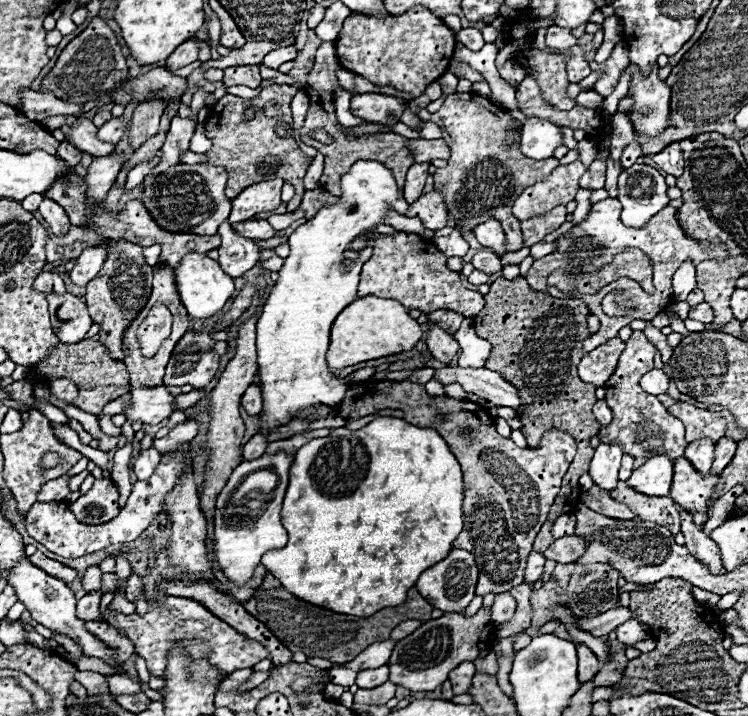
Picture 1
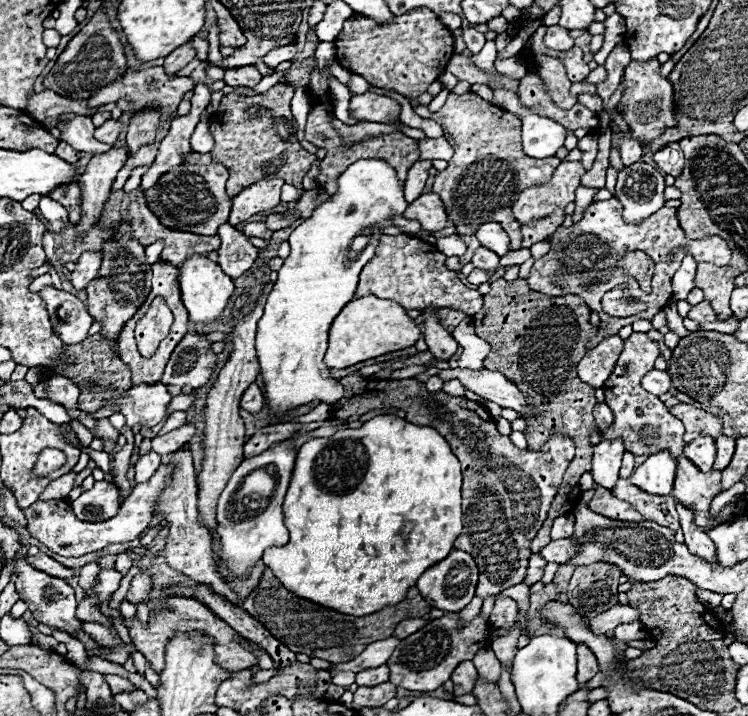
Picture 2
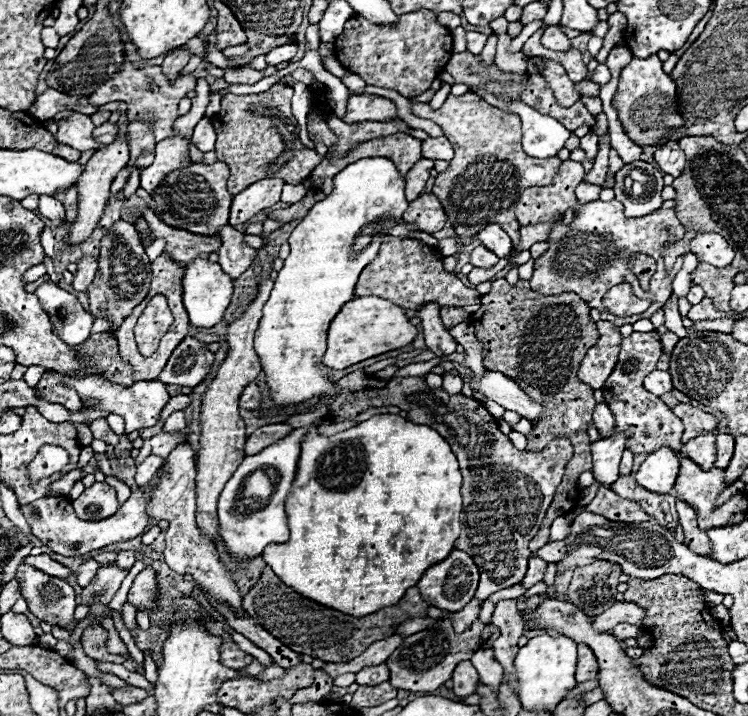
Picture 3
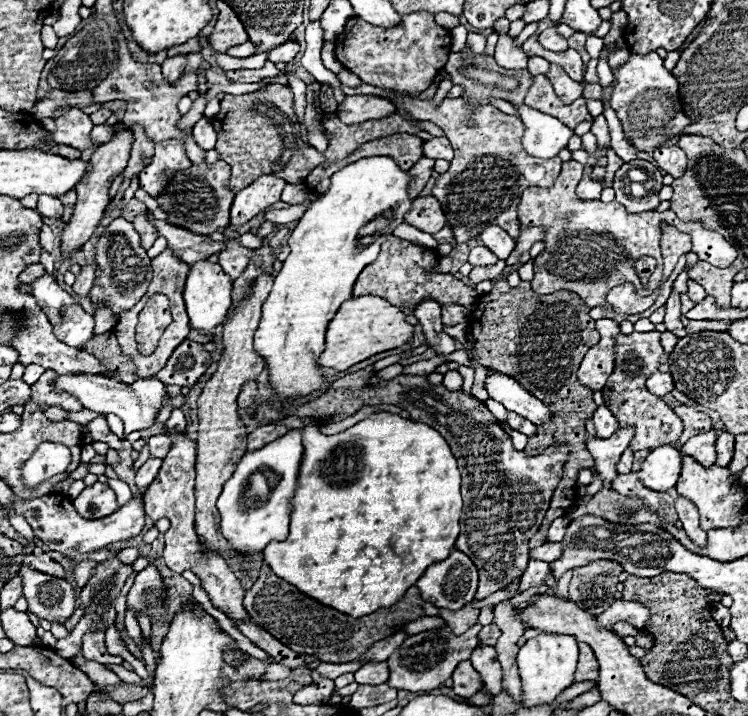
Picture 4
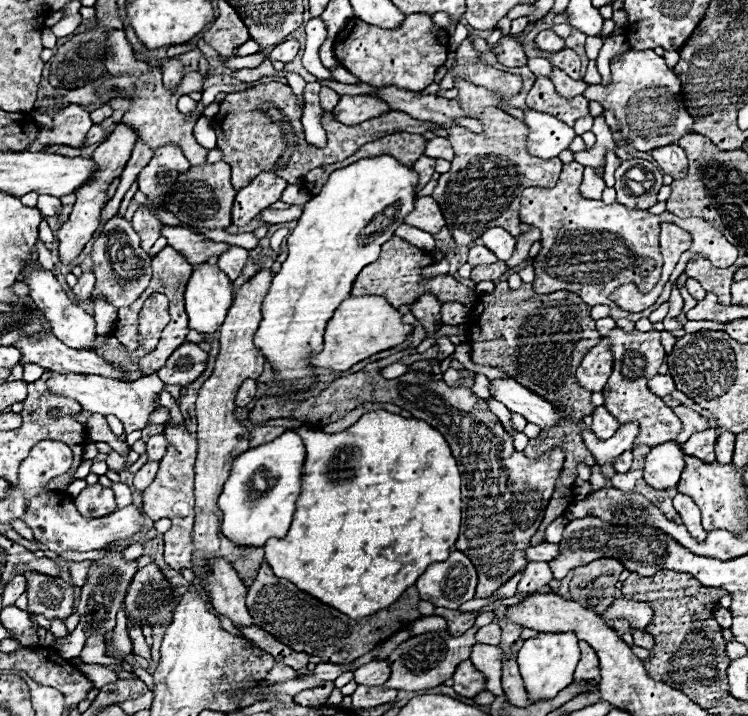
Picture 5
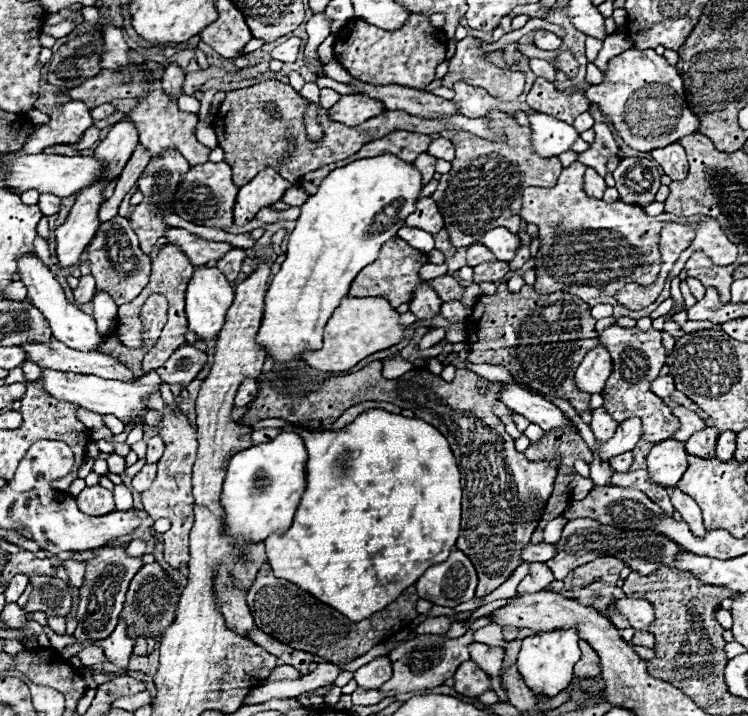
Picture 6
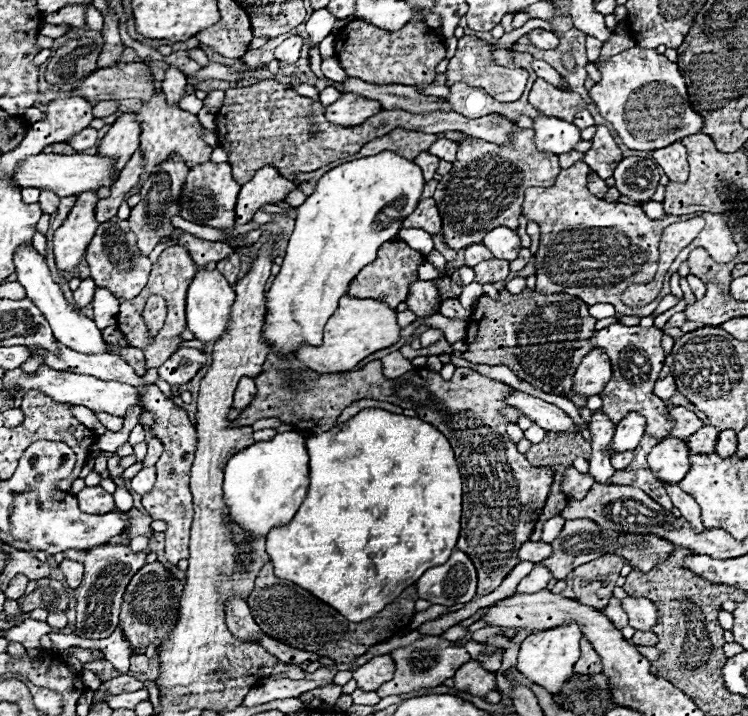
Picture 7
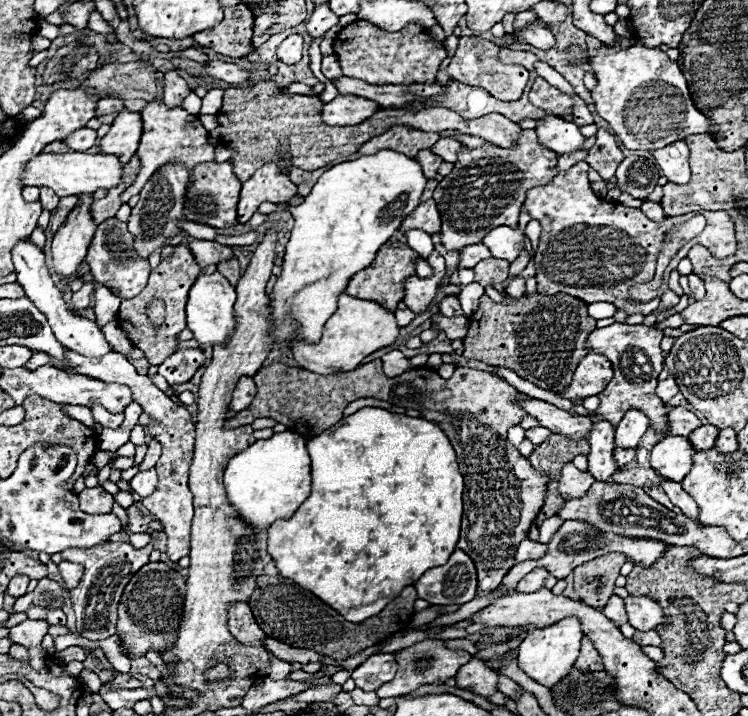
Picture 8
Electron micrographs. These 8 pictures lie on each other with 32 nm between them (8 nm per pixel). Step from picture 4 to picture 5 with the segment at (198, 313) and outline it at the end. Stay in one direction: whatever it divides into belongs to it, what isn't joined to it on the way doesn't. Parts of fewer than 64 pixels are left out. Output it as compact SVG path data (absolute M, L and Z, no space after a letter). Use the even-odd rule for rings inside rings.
M208 262L196 264L192 266L192 274L188 278L184 298L186 298L190 328L198 330L204 336L212 336L224 324L226 312L232 306L232 280L228 280L228 276L220 272L218 264L208 264Z

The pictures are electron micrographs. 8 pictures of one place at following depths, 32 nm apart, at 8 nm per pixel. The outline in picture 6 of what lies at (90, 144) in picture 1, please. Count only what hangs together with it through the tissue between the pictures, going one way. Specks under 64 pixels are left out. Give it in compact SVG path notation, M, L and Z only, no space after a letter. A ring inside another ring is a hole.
M82 102L56 104L50 110L50 124L36 124L34 134L28 138L22 150L12 152L12 156L42 152L54 144L76 144L80 136L92 126L90 110Z

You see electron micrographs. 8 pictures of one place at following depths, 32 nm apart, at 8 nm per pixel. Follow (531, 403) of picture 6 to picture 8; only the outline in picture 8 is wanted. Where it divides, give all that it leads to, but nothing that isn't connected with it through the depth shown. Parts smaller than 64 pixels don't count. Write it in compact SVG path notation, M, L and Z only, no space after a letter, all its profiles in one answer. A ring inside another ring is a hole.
M524 398L516 404L520 404L528 416L536 418L541 426L552 430L554 434L564 434L568 438L586 438L590 434L592 420L586 416L572 416L554 404L536 398Z

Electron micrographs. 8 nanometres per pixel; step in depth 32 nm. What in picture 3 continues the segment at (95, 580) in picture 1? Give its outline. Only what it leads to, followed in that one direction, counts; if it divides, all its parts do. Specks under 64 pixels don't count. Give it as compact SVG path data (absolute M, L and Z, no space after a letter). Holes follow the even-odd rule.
M90 560L90 562L86 562L86 564L80 566L80 570L78 570L78 586L80 586L80 588L86 588L86 586L94 580L98 566L100 566L100 564L98 564L96 560Z

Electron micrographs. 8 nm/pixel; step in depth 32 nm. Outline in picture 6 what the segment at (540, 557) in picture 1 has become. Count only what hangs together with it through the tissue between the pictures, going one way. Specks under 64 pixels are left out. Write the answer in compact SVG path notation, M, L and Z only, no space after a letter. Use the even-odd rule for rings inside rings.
M534 562L534 564L530 564L530 570L524 576L524 580L518 584L518 592L520 594L538 592L538 590L546 588L552 580L554 580L554 576L552 576L550 568L544 562Z

